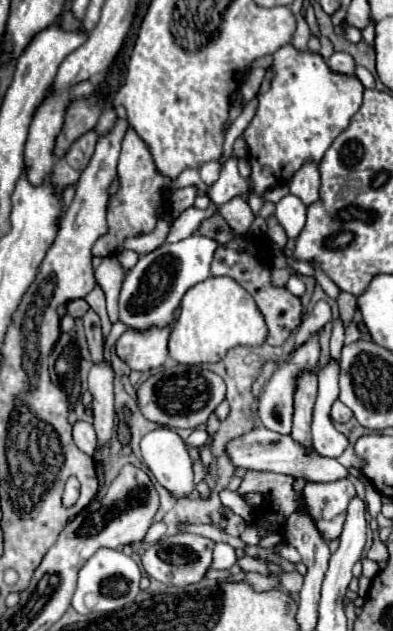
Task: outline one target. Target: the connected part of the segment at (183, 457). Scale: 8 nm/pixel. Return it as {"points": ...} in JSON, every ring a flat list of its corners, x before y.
{"points":[[166,427,150,431,144,435,140,449,146,467,172,497,182,499,194,491,192,459,184,441,174,431]]}

